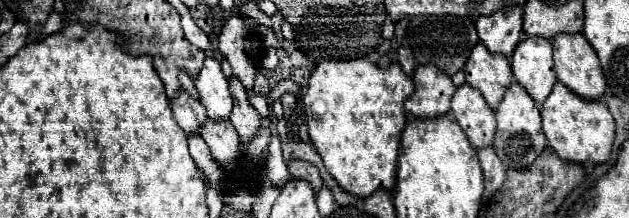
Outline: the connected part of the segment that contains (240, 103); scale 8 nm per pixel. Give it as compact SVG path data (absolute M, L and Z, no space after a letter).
M231 77L229 81L229 89L233 95L233 113L231 113L231 123L235 125L241 143L245 147L249 147L251 139L255 137L255 131L259 131L259 127L263 125L261 115L251 107L251 103L247 101L245 95L245 87L237 77Z

